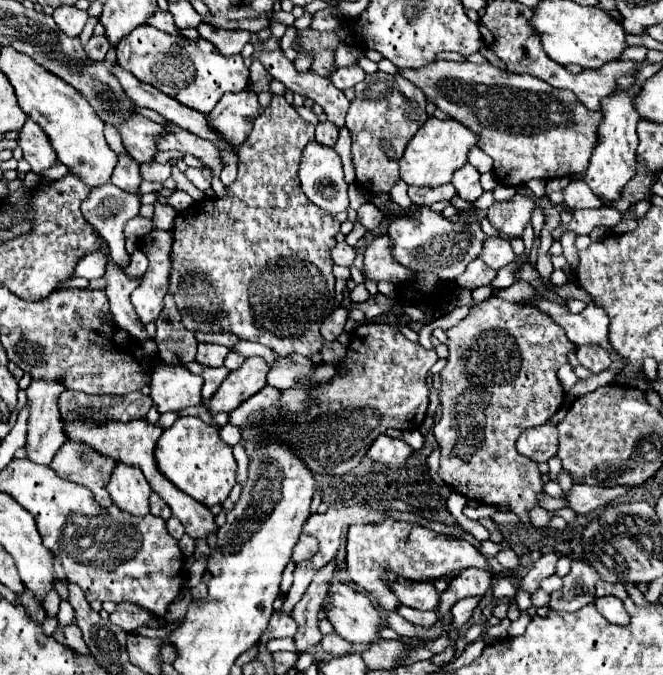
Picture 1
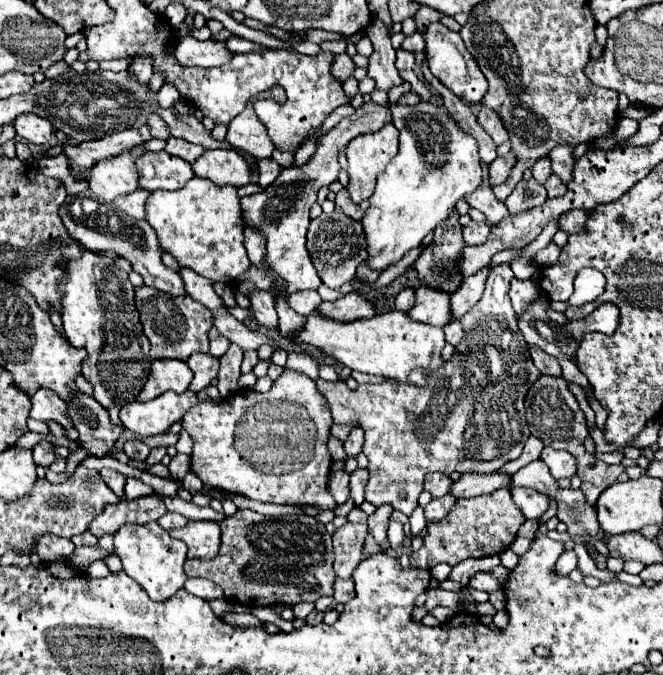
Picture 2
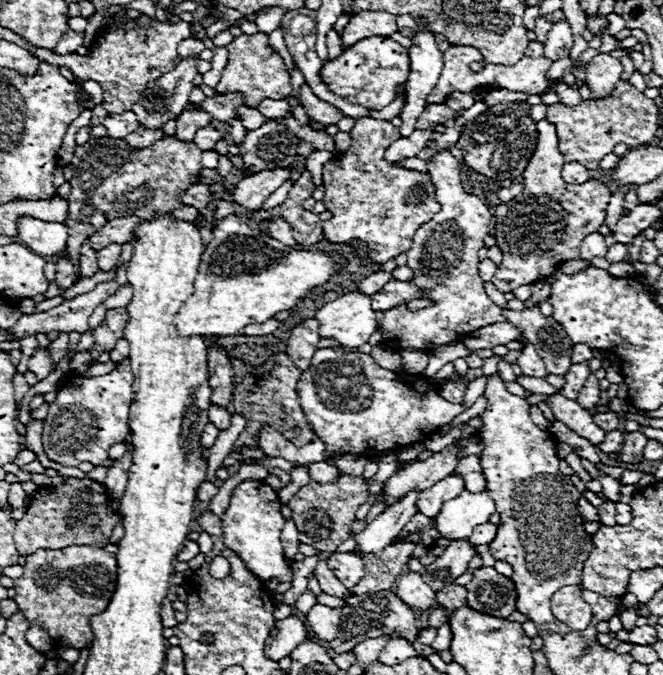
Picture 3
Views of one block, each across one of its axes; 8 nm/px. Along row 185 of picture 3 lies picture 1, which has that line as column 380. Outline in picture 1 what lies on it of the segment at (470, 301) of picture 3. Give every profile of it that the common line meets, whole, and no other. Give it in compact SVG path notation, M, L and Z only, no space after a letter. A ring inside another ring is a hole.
M378 436L374 440L374 444L370 446L368 450L368 458L376 460L376 462L384 462L388 466L394 466L394 468L400 468L406 458L410 456L412 448L404 442L404 440L398 440L398 438L390 438L390 436Z

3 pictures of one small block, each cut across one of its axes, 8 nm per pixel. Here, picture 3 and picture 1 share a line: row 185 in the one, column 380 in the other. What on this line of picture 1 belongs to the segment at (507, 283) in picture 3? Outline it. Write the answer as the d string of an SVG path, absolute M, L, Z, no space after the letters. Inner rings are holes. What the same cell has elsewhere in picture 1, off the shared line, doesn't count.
M384 520L380 524L366 524L366 526L350 526L346 564L348 564L350 580L360 588L368 590L384 610L396 610L398 606L396 596L388 592L388 588L380 578L384 570L390 570L398 578L408 578L418 582L436 580L462 568L482 568L492 576L496 576L488 560L470 542L432 532L418 524L406 524L396 520Z

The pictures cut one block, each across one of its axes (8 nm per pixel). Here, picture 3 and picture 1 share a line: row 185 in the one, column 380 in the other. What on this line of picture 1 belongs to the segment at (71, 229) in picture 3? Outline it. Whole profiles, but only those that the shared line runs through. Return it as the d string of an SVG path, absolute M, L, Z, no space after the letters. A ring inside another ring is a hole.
M374 72L356 86L356 98L346 114L346 128L352 134L352 162L356 170L356 184L370 194L390 194L392 186L400 180L400 158L406 144L428 120L426 96L420 88L410 84L402 74Z

